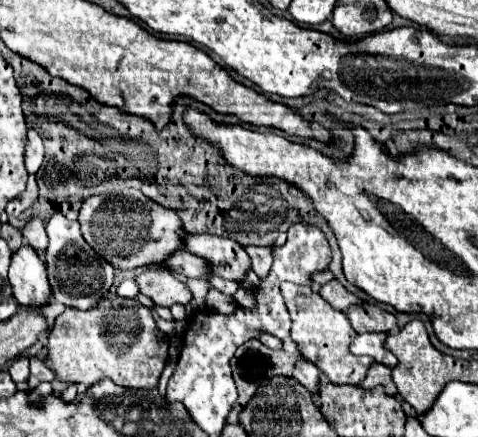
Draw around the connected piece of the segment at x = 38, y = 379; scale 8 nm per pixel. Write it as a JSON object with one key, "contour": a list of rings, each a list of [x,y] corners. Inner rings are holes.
{"contour":[[[30,355],[30,377],[28,377],[28,389],[36,389],[42,381],[52,381],[54,373],[48,371],[48,367],[44,363],[38,363],[40,359]]]}

